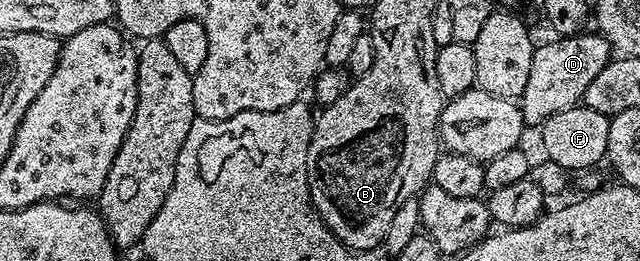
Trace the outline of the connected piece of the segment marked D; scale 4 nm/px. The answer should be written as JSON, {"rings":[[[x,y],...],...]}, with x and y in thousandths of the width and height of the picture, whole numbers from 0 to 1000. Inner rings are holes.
{"rings":[[[938,126],[920,130],[864,142],[847,180],[845,169],[834,176],[823,341],[817,341],[811,383],[822,475],[844,479],[867,433],[903,406],[913,383],[917,326],[936,295],[936,264],[948,253],[955,222],[952,161]]]}

